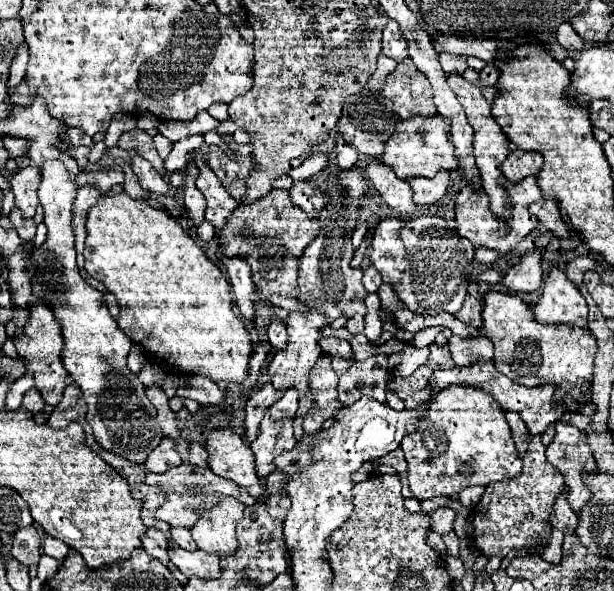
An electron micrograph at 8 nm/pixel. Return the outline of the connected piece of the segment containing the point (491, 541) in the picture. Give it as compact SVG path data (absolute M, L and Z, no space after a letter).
M507 412L507 422L513 432L517 454L523 460L523 472L519 474L519 478L513 478L511 482L489 484L481 500L473 508L473 532L469 542L479 550L479 554L487 558L497 554L507 556L511 550L517 548L529 548L541 554L551 538L549 516L553 512L553 504L565 488L563 474L553 470L551 464L545 460L545 446L541 442L541 436L531 436L527 426L523 426L523 420L515 412Z

